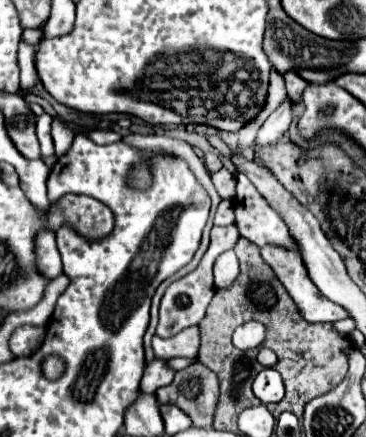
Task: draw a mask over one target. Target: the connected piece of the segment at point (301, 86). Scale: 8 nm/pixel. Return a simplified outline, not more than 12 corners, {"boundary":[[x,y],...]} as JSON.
{"boundary":[[286,71],[286,89],[294,101],[294,115],[300,115],[302,91],[310,85],[294,71]]}

